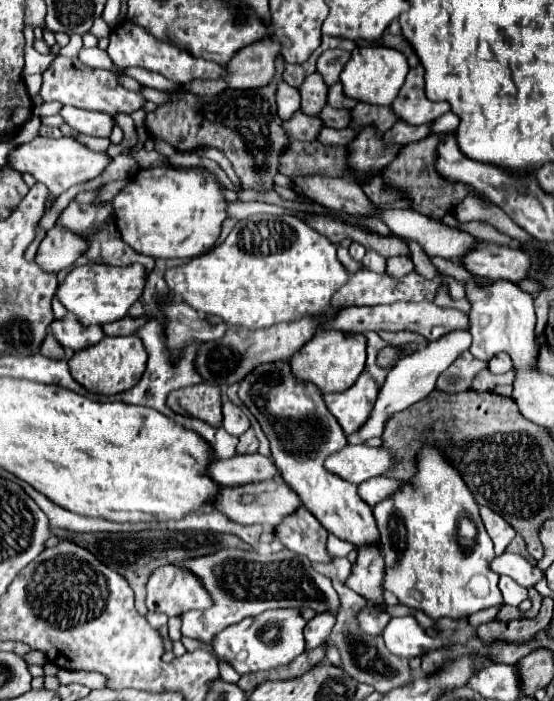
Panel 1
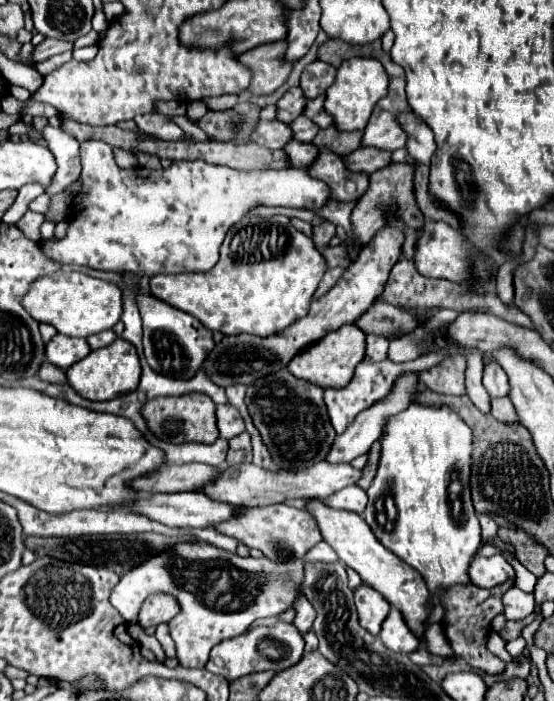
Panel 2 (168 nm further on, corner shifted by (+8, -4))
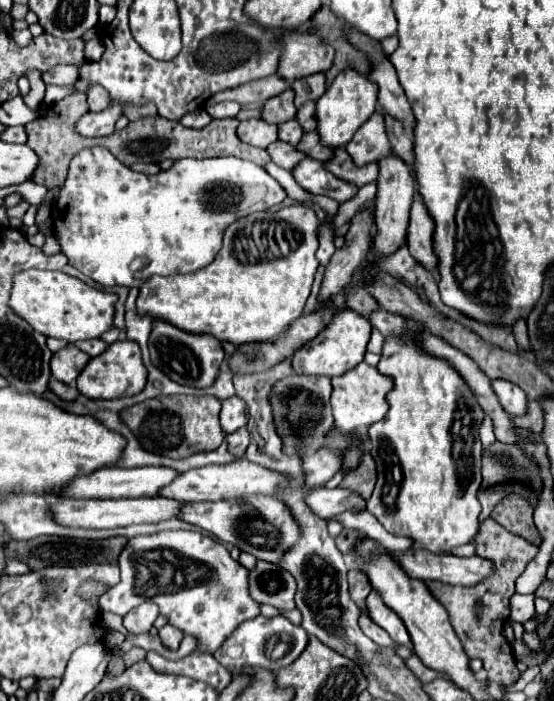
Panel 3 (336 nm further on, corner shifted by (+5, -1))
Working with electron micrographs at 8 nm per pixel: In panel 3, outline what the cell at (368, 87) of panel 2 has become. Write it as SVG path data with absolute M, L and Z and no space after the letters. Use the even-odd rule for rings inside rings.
M352 68L342 70L328 90L318 100L318 134L326 146L346 146L354 132L372 116L378 102L378 86L366 76Z

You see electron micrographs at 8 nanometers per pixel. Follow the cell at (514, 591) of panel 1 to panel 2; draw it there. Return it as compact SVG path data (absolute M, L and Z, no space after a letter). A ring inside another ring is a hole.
M513 587L503 595L503 605L505 605L505 617L507 619L525 619L535 611L535 599L531 593L523 593L521 589Z

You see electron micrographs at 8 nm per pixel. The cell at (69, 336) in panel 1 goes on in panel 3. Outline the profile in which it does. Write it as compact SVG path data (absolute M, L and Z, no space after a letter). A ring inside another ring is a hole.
M68 344L66 348L58 350L52 356L52 362L50 362L52 376L60 382L72 384L76 380L76 376L80 374L80 370L86 366L88 360L90 360L90 356L86 352L82 352L74 344Z

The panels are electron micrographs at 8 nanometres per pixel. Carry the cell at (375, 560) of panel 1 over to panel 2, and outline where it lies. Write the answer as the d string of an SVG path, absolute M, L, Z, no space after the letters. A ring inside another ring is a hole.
M361 585L355 591L355 605L357 605L361 627L373 635L379 635L381 623L391 609L389 605L385 605L385 599L381 597L381 593L373 591L369 585Z

